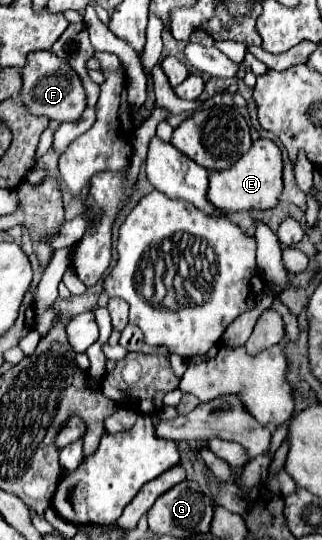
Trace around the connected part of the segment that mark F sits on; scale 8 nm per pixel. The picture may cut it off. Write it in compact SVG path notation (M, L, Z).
M36 50L28 54L28 60L22 68L20 96L22 96L22 104L30 114L46 116L58 122L78 120L86 110L86 96L84 96L84 88L78 74L68 66L68 62L64 62L50 50Z

